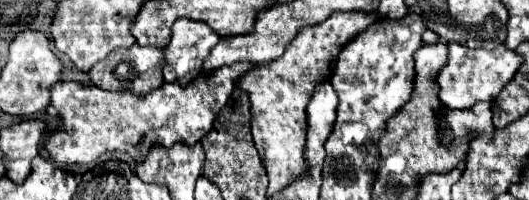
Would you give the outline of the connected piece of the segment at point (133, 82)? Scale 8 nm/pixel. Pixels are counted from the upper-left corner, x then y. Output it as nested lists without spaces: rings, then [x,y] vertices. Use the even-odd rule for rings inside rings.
[[[133,45],[129,49],[115,49],[107,55],[105,61],[97,63],[91,67],[89,71],[89,77],[93,81],[93,85],[101,87],[101,89],[107,89],[107,91],[133,91],[133,93],[149,93],[157,87],[161,87],[165,81],[163,81],[163,49],[157,49],[157,47],[141,47],[141,45]]]

